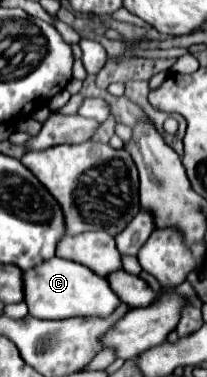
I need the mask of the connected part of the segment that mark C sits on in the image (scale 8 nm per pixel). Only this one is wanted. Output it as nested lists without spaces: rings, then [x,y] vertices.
[[[49,258],[37,264],[33,270],[23,272],[23,300],[29,308],[29,314],[43,320],[63,320],[73,316],[105,316],[111,314],[121,300],[109,288],[107,280],[93,274],[93,270],[77,264],[67,262],[65,258]]]

